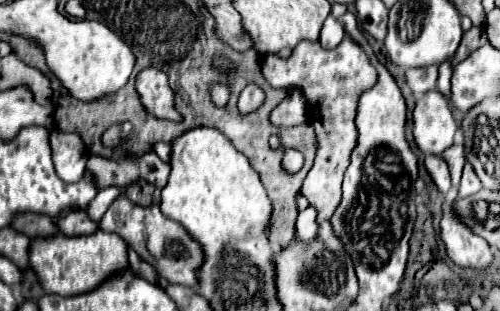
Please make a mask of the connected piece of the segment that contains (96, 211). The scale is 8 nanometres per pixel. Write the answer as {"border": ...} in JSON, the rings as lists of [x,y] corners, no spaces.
{"border":[[[115,187],[103,189],[97,193],[97,197],[93,199],[93,203],[89,203],[89,207],[85,207],[85,213],[89,215],[89,219],[97,219],[97,223],[101,221],[103,213],[107,211],[107,207],[111,205],[111,201],[119,195],[119,191]]]}

